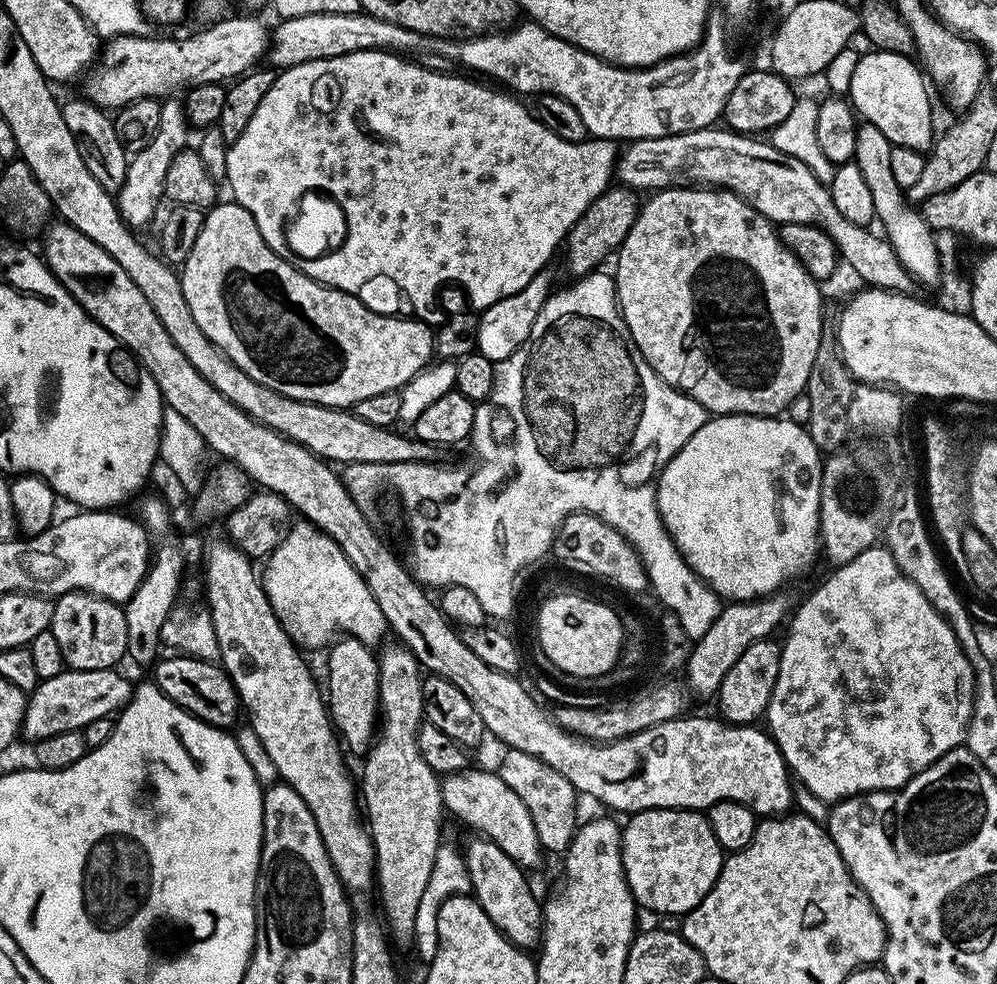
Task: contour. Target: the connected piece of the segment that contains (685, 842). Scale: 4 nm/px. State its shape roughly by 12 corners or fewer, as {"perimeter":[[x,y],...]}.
{"perimeter":[[633,812],[622,866],[641,909],[683,917],[726,859],[707,815]]}

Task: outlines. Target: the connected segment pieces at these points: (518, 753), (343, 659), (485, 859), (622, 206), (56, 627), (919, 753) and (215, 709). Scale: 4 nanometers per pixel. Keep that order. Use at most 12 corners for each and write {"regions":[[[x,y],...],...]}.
{"regions":[[[505,751],[498,771],[522,798],[543,849],[567,852],[576,788],[534,754]],[[351,635],[329,652],[326,707],[350,751],[380,719],[377,653]],[[493,840],[463,849],[471,895],[517,948],[541,943],[525,869]],[[610,186],[565,237],[574,278],[623,244],[641,199]],[[77,590],[50,630],[68,668],[116,668],[128,654],[119,603]],[[886,546],[791,613],[767,731],[820,800],[961,747],[976,671]],[[168,654],[151,683],[215,728],[241,719],[236,687],[219,663]]]}

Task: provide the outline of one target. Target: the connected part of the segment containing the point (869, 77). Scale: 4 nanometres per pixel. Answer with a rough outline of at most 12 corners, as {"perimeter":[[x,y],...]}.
{"perimeter":[[876,49],[848,98],[893,147],[927,153],[936,131],[923,71]]}

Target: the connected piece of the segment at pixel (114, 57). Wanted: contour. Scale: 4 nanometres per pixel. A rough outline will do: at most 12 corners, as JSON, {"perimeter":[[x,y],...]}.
{"perimeter":[[255,15],[189,40],[114,36],[83,77],[105,110],[253,71],[270,43]]}

